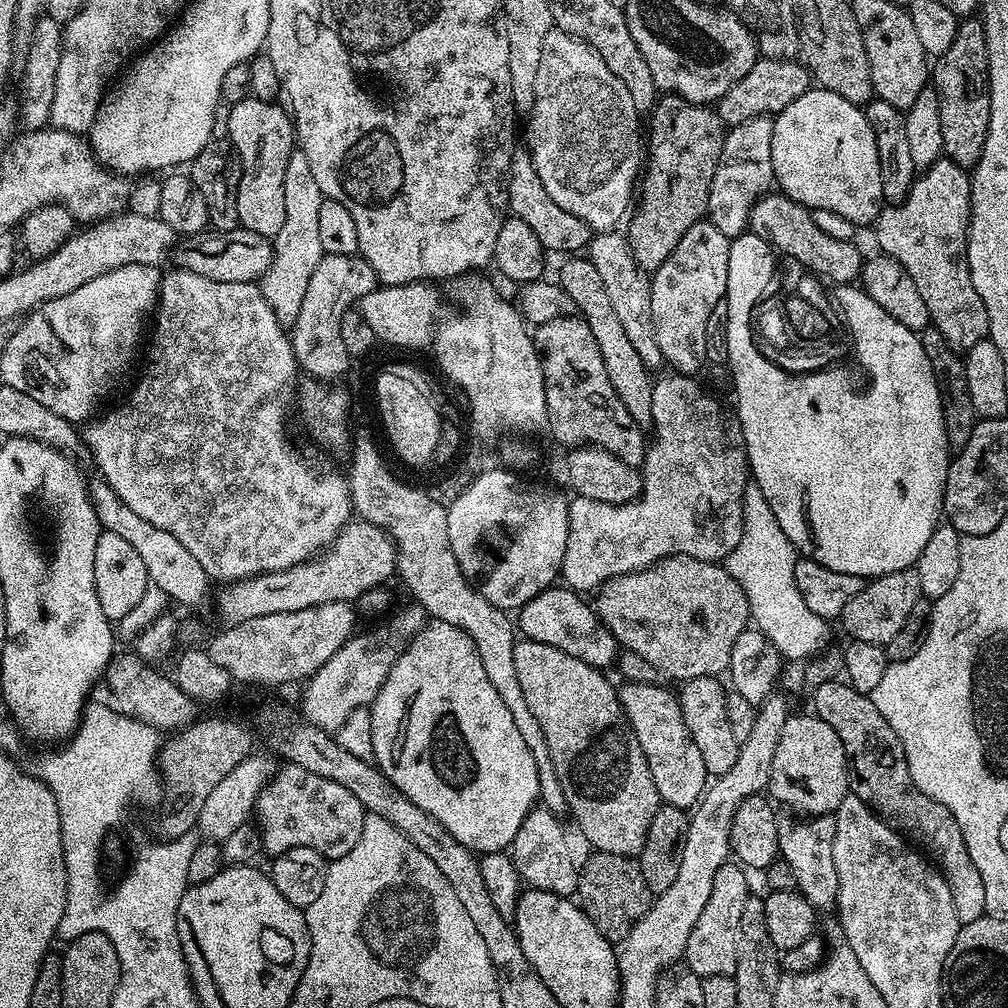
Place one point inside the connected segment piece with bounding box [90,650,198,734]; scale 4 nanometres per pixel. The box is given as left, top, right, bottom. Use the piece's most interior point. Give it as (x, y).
(125, 685)

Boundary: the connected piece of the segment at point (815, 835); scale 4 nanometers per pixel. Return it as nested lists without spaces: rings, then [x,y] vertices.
[[[781,815],[777,819],[778,846],[780,856],[794,870],[795,891],[808,899],[810,906],[817,910],[832,908],[838,898],[838,870],[834,870],[832,857],[832,836],[836,832],[835,815],[793,818]]]

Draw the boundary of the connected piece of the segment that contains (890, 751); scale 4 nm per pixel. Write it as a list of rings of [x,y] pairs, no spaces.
[[[835,678],[824,681],[813,687],[812,704],[814,715],[822,718],[838,738],[842,738],[842,746],[850,758],[848,761],[848,787],[851,795],[856,796],[868,808],[871,808],[880,819],[903,836],[909,844],[915,846],[944,875],[944,881],[950,886],[954,898],[954,914],[961,924],[969,924],[986,915],[986,886],[982,886],[982,874],[974,867],[970,859],[970,850],[966,850],[966,842],[962,838],[962,830],[958,830],[958,822],[954,822],[954,814],[942,806],[942,802],[934,802],[918,786],[914,786],[914,778],[910,778],[910,766],[906,762],[906,754],[902,750],[902,742],[894,730],[890,730],[890,722],[878,714],[878,706],[874,706],[871,695],[854,690],[843,679]]]

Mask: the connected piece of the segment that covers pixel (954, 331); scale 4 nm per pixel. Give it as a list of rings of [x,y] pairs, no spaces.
[[[941,158],[933,162],[928,168],[923,169],[912,182],[910,194],[900,204],[888,204],[881,211],[880,215],[874,221],[874,229],[876,228],[876,244],[881,253],[885,256],[893,256],[893,258],[903,266],[906,274],[910,274],[910,279],[914,282],[914,286],[918,286],[918,294],[922,294],[922,302],[926,302],[928,307],[928,318],[931,327],[938,330],[938,334],[942,334],[942,338],[946,338],[946,342],[955,352],[961,354],[968,352],[970,346],[974,346],[980,340],[988,336],[988,315],[986,314],[986,306],[982,302],[982,298],[978,298],[978,290],[974,290],[974,282],[970,278],[970,262],[968,261],[968,227],[970,226],[970,194],[972,193],[972,181],[969,173],[962,166],[958,166],[952,160]]]

